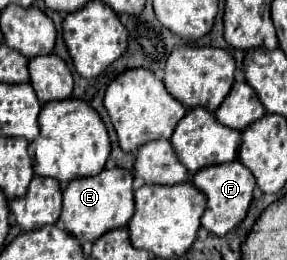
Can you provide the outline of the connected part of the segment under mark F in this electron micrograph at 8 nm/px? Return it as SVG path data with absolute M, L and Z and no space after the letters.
M240 161L204 167L194 175L192 183L208 197L208 205L202 215L202 227L214 235L226 235L246 217L246 211L252 201L252 189L256 185L252 173L248 173L248 169L244 169L244 165L240 165Z

